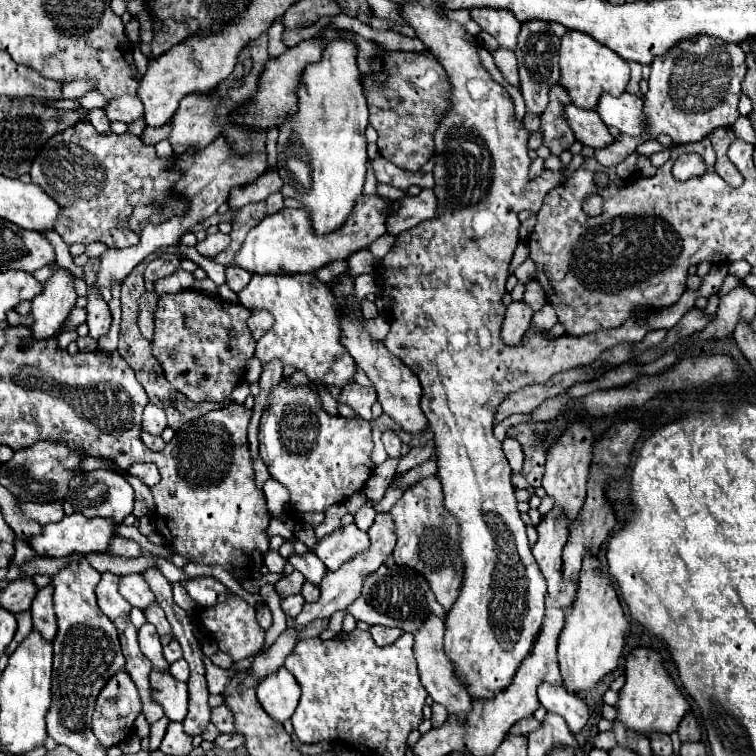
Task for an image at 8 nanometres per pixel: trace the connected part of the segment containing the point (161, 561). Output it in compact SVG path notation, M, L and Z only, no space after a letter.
M154 558L156 560L156 564L158 564L158 570L174 584L174 582L180 582L182 578L186 578L186 574L182 574L182 570L180 568L176 568L170 560L166 560L166 558Z

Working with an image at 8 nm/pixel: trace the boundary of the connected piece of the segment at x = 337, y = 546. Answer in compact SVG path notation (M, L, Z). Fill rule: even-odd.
M354 524L336 528L314 548L314 554L324 562L324 566L334 572L348 560L358 554L364 554L370 548L370 538L366 532L358 530Z

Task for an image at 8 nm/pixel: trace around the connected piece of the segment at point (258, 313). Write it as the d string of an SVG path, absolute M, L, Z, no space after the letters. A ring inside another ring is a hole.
M254 310L252 316L248 318L248 328L252 330L252 336L258 340L270 326L272 326L272 318L266 310Z

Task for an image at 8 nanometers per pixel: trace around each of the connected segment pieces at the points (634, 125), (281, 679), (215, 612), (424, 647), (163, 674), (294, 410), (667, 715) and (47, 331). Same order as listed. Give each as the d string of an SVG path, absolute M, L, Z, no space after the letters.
M628 92L622 96L602 94L596 104L596 112L608 128L616 126L622 134L638 136L642 130L642 98Z
M282 666L278 672L266 676L256 688L258 702L278 722L288 720L300 700L300 686L296 678Z
M228 594L222 604L202 608L198 612L198 620L204 626L204 630L210 636L214 636L214 640L218 642L218 648L228 656L232 656L234 662L256 656L264 646L264 630L256 622L256 608L250 606L246 600L242 600L240 596Z
M428 618L422 624L422 630L418 630L418 634L414 634L416 638L416 660L418 660L418 670L420 670L420 680L424 684L424 688L428 690L428 694L432 696L434 702L446 706L446 710L450 714L456 716L458 722L466 722L466 716L472 708L472 696L466 690L466 684L460 680L460 676L456 674L454 662L448 658L448 654L444 652L442 646L442 638L444 638L444 622L440 618Z
M154 668L150 672L150 684L154 698L162 704L166 716L172 722L182 722L188 710L188 688L184 682L178 682L168 670Z
M286 378L274 390L274 398L270 398L262 420L260 420L260 458L268 466L268 472L274 480L284 484L290 490L290 508L302 516L306 512L324 512L326 508L348 500L352 494L360 492L370 478L374 464L370 460L372 452L372 430L364 418L342 418L330 416L324 412L318 396L310 392L308 386L296 386L294 390L286 390Z
M638 648L626 658L626 684L620 690L620 698L616 704L616 722L622 722L626 728L642 734L652 736L656 732L660 734L672 734L676 732L680 720L688 712L688 702L668 676L660 656L648 648Z
M60 268L50 280L44 282L46 290L38 294L38 298L32 300L32 318L34 322L28 326L30 336L22 340L22 346L34 340L52 338L58 334L62 322L66 320L68 312L72 310L76 302L76 292L72 284L72 274L64 268Z

